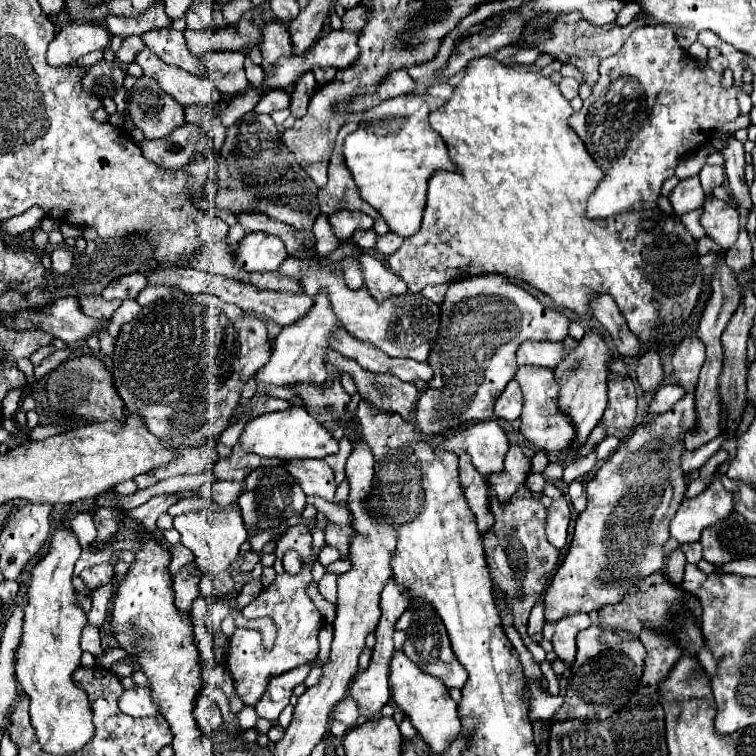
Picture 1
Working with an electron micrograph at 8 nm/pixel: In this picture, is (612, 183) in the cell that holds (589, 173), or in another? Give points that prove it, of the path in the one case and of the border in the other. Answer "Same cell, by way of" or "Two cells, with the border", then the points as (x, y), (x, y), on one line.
Two cells, with the border (585, 146), (588, 153), (594, 158), (594, 161), (597, 161), (599, 168), (606, 172), (606, 176), (594, 191), (594, 194), (589, 198), (588, 203)

